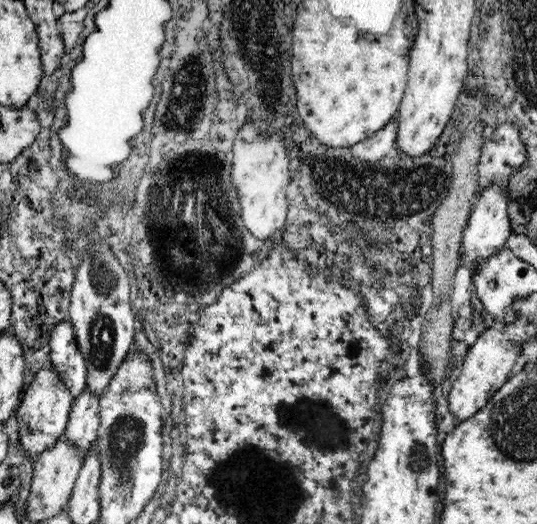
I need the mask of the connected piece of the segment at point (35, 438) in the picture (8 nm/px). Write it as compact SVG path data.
M47 365L45 369L41 369L41 372L37 373L35 381L29 384L25 391L22 391L16 419L19 439L25 448L26 455L29 455L31 460L36 460L41 452L45 452L57 444L70 420L68 415L73 404L74 399L71 392L67 390L65 382L61 380L59 372L53 368L53 365Z

